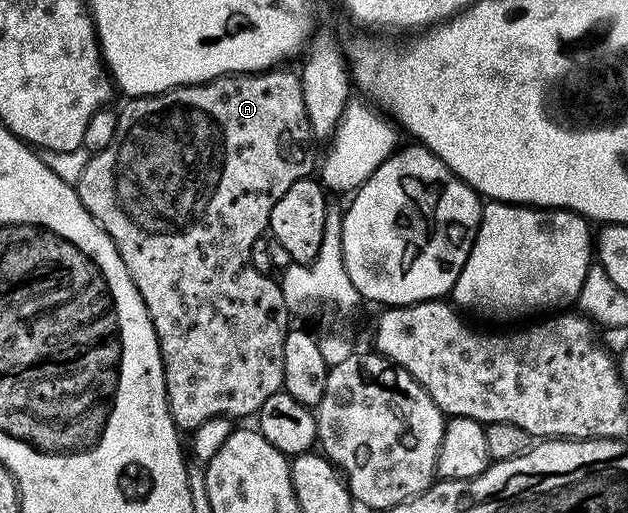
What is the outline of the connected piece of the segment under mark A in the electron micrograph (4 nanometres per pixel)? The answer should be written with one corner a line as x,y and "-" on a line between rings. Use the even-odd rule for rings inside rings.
291,69
222,75
219,79
210,79
208,83
190,83
188,87
173,87
170,91
162,91
160,95
132,98
119,111
117,133
113,141
109,141
105,149
92,154
89,165
85,165
85,173
81,173
81,181
77,184
81,205
85,205
85,209
113,240
117,253
121,253
121,261
125,261
125,269
129,269
129,277
133,277
133,285
137,285
137,293
141,293
145,301
145,309
157,333
159,352
163,358
167,404
176,427
183,433
192,433
210,418
254,416
261,409
261,405
265,405
268,397
273,397
273,393
283,390
285,337
289,330
289,314
280,284
270,274
258,272
253,267
251,250
253,243
263,237
270,228
273,205
281,201
285,189
289,189
293,181
308,178
317,167
317,143
311,134
309,117
305,113
301,81
294,70
287,70

